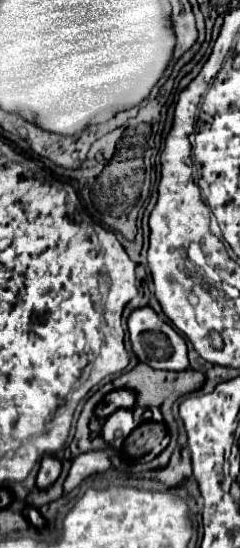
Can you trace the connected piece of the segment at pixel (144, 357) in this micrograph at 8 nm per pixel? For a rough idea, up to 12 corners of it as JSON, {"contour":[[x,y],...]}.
{"contour":[[151,306],[129,316],[131,346],[155,370],[187,370],[185,338]]}

